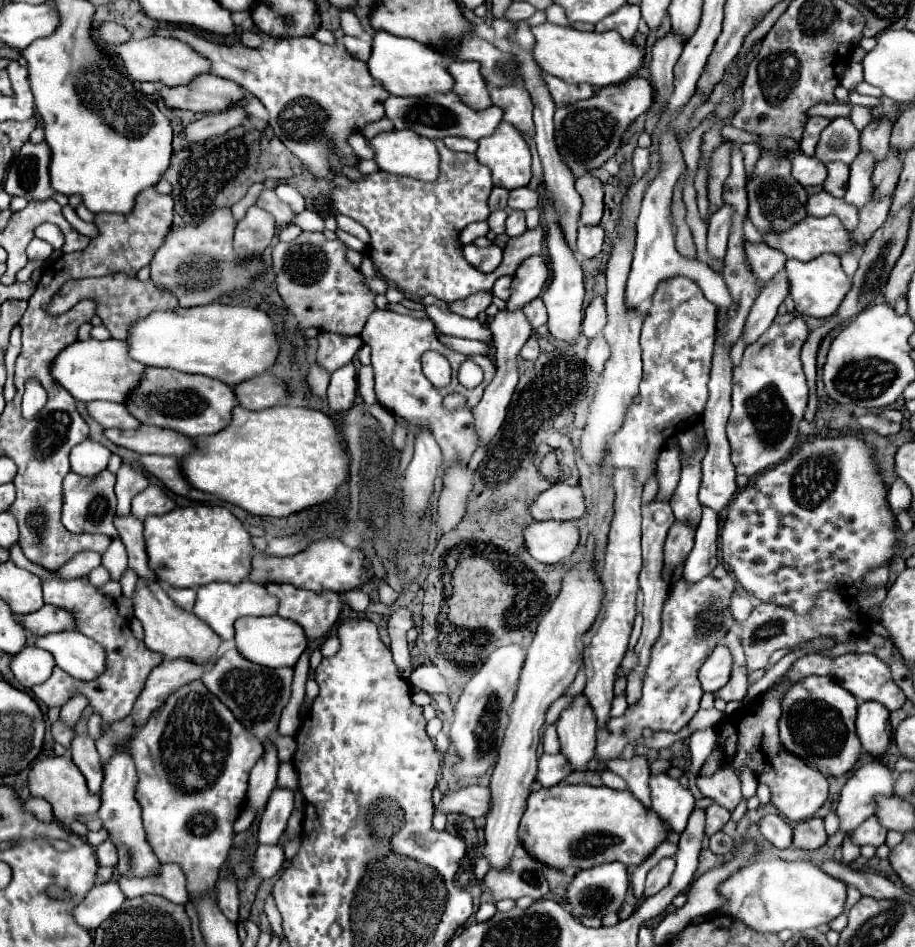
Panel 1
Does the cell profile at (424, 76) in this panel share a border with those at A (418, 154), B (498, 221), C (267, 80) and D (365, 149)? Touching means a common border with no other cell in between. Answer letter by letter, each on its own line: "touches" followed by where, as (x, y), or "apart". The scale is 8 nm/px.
A: apart
B: apart
C: touches (375, 80)
D: apart

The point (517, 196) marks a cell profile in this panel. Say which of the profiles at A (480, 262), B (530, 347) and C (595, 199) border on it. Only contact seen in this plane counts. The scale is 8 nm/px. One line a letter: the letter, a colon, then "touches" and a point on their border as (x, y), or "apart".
A: apart
B: apart
C: apart

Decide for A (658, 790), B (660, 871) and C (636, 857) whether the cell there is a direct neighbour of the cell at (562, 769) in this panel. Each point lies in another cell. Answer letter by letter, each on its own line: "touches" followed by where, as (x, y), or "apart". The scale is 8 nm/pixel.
A: apart
B: apart
C: touches (552, 785)

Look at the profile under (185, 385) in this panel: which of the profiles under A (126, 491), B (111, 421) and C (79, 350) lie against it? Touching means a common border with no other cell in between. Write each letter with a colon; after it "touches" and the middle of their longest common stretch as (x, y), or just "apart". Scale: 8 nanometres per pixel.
A: apart
B: touches (130, 414)
C: touches (137, 384)

